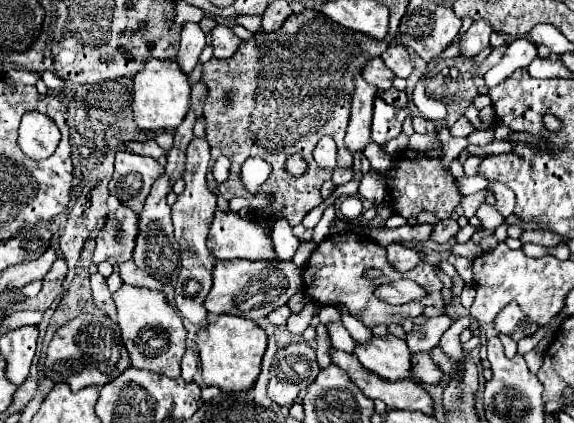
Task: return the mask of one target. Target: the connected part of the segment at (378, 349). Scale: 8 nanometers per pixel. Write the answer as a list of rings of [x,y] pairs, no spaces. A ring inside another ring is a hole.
[[[388,335],[384,339],[374,337],[368,343],[358,343],[354,353],[366,369],[378,377],[384,377],[386,381],[410,379],[412,353],[408,345],[394,335]]]

